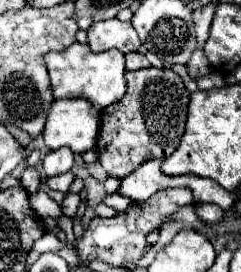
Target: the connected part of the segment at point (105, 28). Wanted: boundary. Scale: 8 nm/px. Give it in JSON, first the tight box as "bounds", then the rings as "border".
{"bounds":[88,19,140,55],"border":[[[118,19],[98,21],[88,29],[88,45],[94,53],[106,49],[118,49],[124,55],[138,51],[140,39],[132,23],[122,23]]]}

